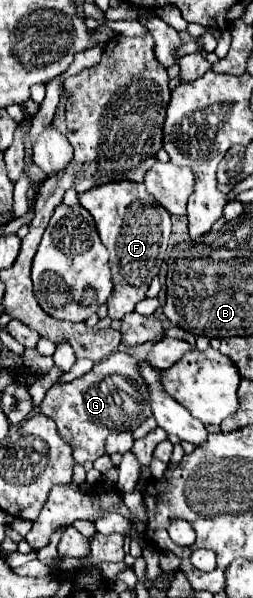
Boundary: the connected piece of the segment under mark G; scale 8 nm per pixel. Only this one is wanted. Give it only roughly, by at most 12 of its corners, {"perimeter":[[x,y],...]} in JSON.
{"perimeter":[[115,352],[53,384],[41,412],[77,464],[151,416],[139,360]]}

